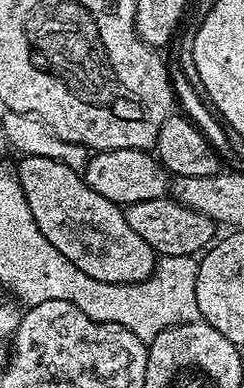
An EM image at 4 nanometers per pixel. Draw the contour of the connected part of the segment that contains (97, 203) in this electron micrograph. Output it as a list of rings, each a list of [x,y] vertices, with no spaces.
[[[22,156],[17,163],[17,174],[21,181],[21,189],[25,193],[25,201],[29,201],[29,213],[33,213],[33,221],[37,221],[37,229],[49,237],[53,249],[57,253],[65,253],[81,273],[89,273],[93,281],[105,281],[113,285],[140,283],[148,279],[155,271],[157,256],[155,250],[131,228],[127,220],[127,212],[120,204],[111,203],[109,197],[101,197],[97,189],[89,189],[80,172],[69,169],[69,165],[61,165],[61,161],[53,161],[49,157]]]

